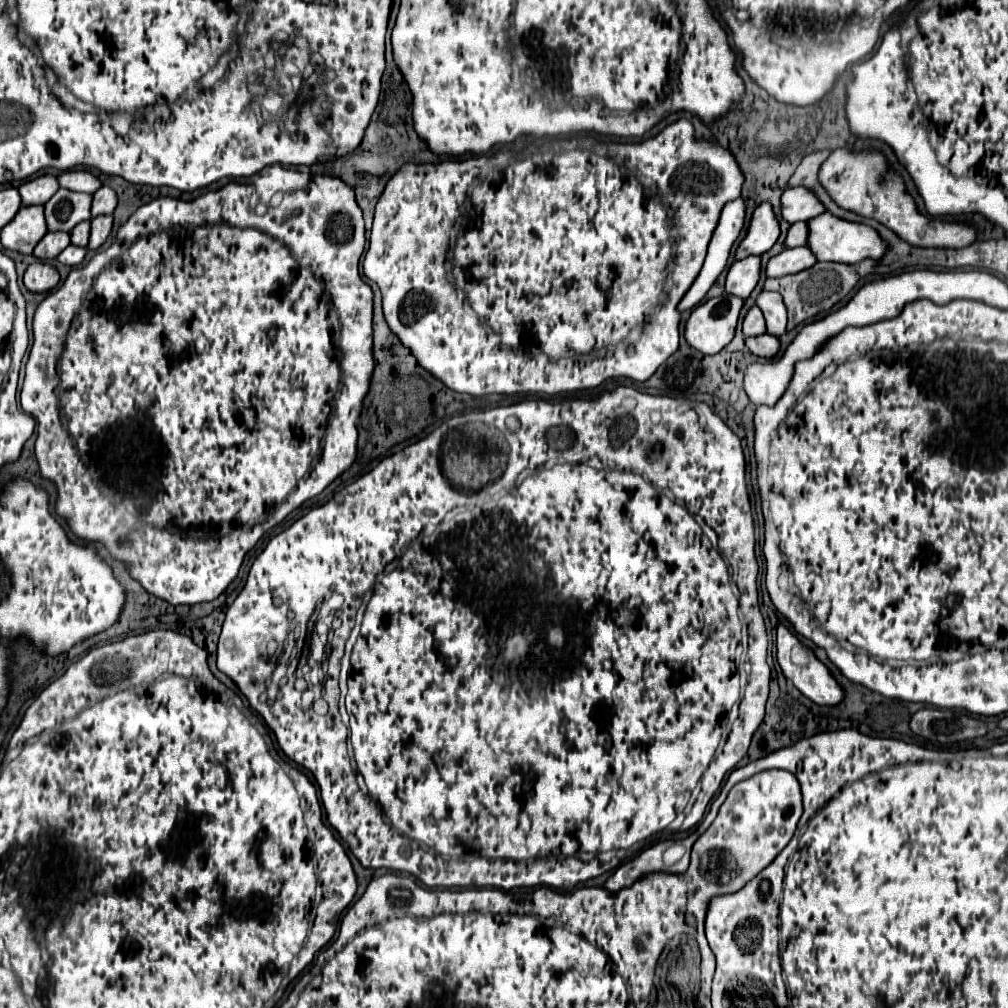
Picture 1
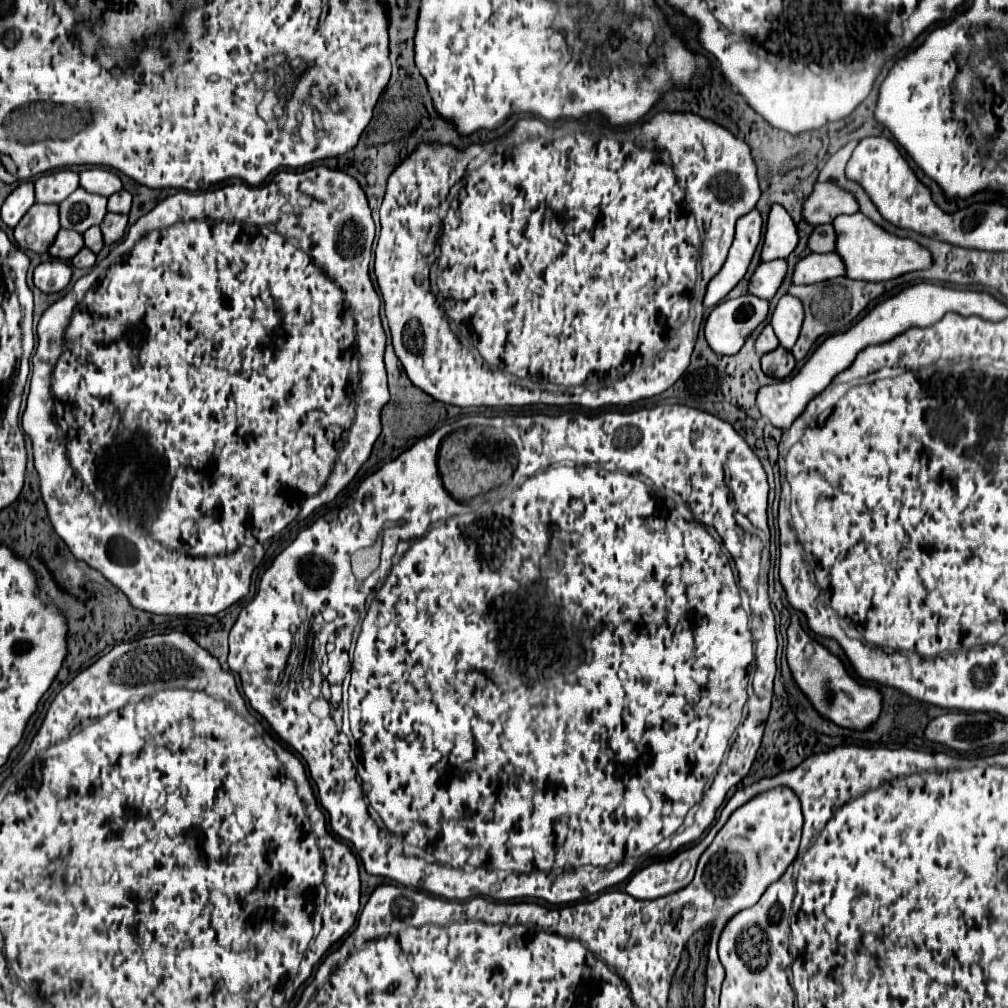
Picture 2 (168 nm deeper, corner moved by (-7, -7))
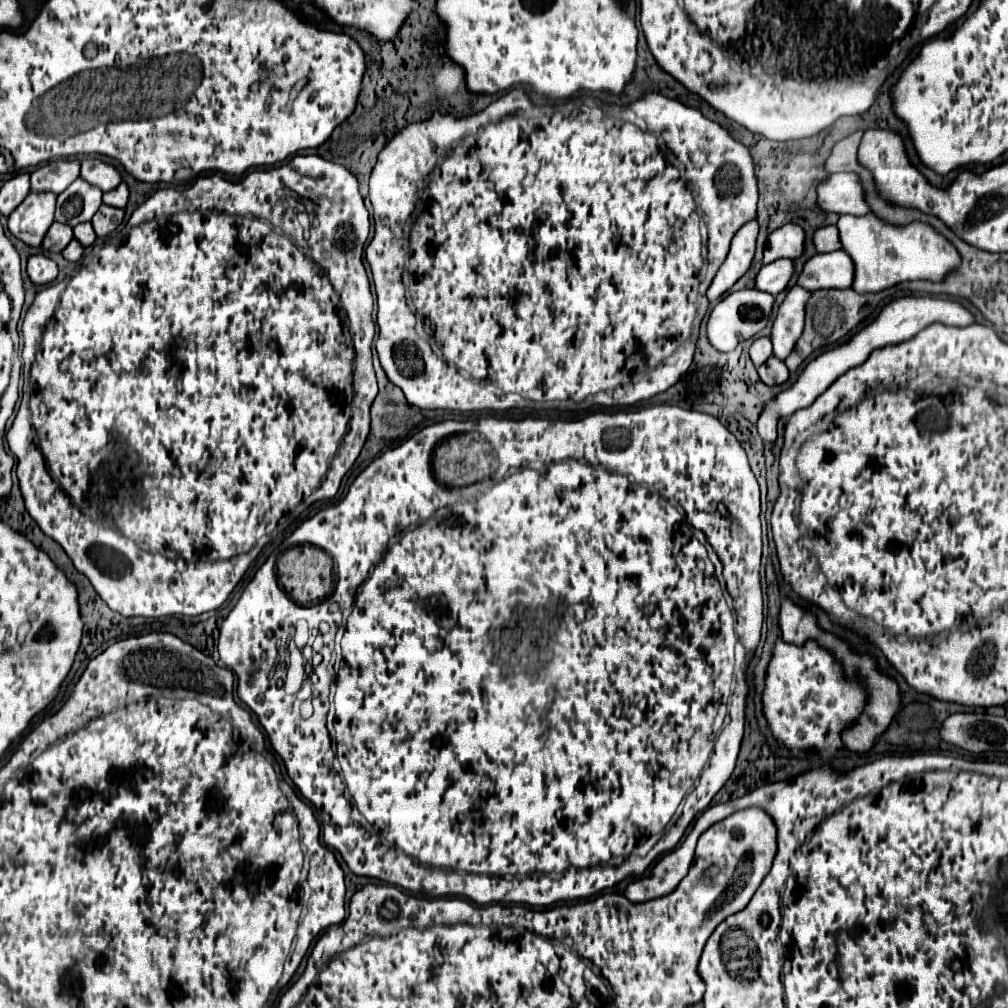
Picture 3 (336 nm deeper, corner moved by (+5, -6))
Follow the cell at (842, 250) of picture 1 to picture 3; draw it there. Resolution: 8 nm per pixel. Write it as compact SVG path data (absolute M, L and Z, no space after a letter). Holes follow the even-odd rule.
M875 214L865 216L839 216L839 238L843 250L855 266L853 290L879 292L893 284L907 280L941 280L945 274L959 266L959 254L941 234L921 222L907 226L893 226L879 222Z

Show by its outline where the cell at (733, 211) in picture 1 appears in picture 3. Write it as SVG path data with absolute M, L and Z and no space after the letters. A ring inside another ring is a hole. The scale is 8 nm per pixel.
M753 220L753 222L745 222L745 226L741 226L741 230L737 230L737 234L733 236L729 254L721 264L721 268L717 270L711 286L707 288L707 298L711 302L719 300L749 270L749 264L755 254L757 232L759 226L757 220Z

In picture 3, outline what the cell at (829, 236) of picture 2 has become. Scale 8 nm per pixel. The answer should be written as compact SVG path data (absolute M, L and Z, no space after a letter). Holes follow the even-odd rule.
M823 226L823 228L817 228L817 230L813 232L813 244L815 244L815 250L817 250L817 252L841 250L837 226Z

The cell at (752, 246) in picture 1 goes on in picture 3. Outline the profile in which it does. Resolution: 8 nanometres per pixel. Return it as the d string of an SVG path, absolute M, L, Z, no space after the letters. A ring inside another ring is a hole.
M783 224L781 228L775 228L769 234L765 250L763 250L763 264L769 264L779 258L801 256L803 240L805 240L805 232L797 224Z

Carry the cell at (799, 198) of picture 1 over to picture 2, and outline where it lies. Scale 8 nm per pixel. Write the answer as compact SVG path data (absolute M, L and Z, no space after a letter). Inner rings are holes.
M833 181L817 183L813 193L803 205L803 217L811 225L831 223L837 215L857 213L857 211L859 211L859 205L857 205L855 195L835 185Z

